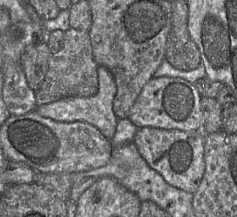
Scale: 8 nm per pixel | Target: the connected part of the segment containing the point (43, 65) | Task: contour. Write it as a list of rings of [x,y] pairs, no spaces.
[[[36,43],[28,46],[20,58],[26,81],[34,91],[45,78],[51,53],[47,43]]]

